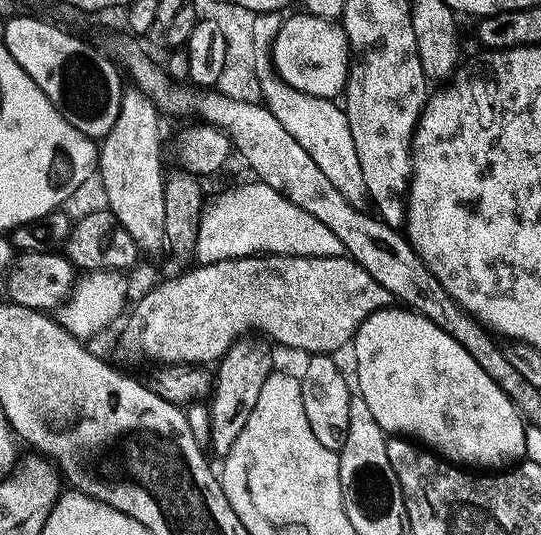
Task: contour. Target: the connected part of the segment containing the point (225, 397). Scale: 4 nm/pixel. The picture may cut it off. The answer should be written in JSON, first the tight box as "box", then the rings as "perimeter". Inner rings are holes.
{"box":[208,337,273,457],"perimeter":[[[256,337],[235,340],[217,364],[218,375],[216,371],[210,397],[212,403],[208,426],[211,429],[211,439],[208,447],[211,452],[214,450],[218,457],[225,457],[232,449],[236,437],[240,437],[240,430],[244,427],[248,413],[256,405],[257,398],[260,397],[264,381],[273,372],[269,344],[262,339],[258,341],[250,338]]]}

